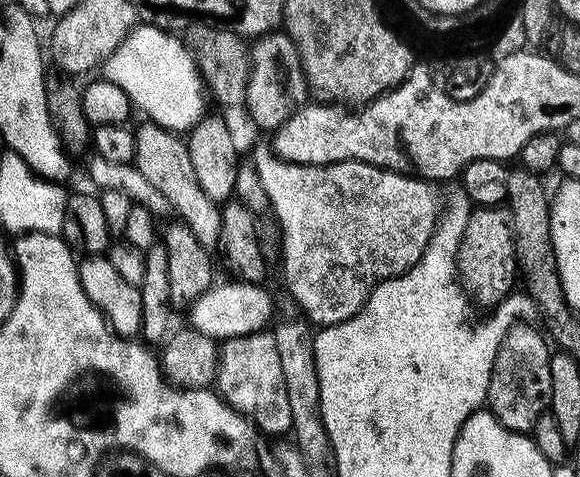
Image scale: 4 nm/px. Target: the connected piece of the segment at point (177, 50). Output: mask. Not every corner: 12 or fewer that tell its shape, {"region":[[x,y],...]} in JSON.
{"region":[[137,24],[102,64],[149,122],[177,135],[206,116],[179,36]]}

